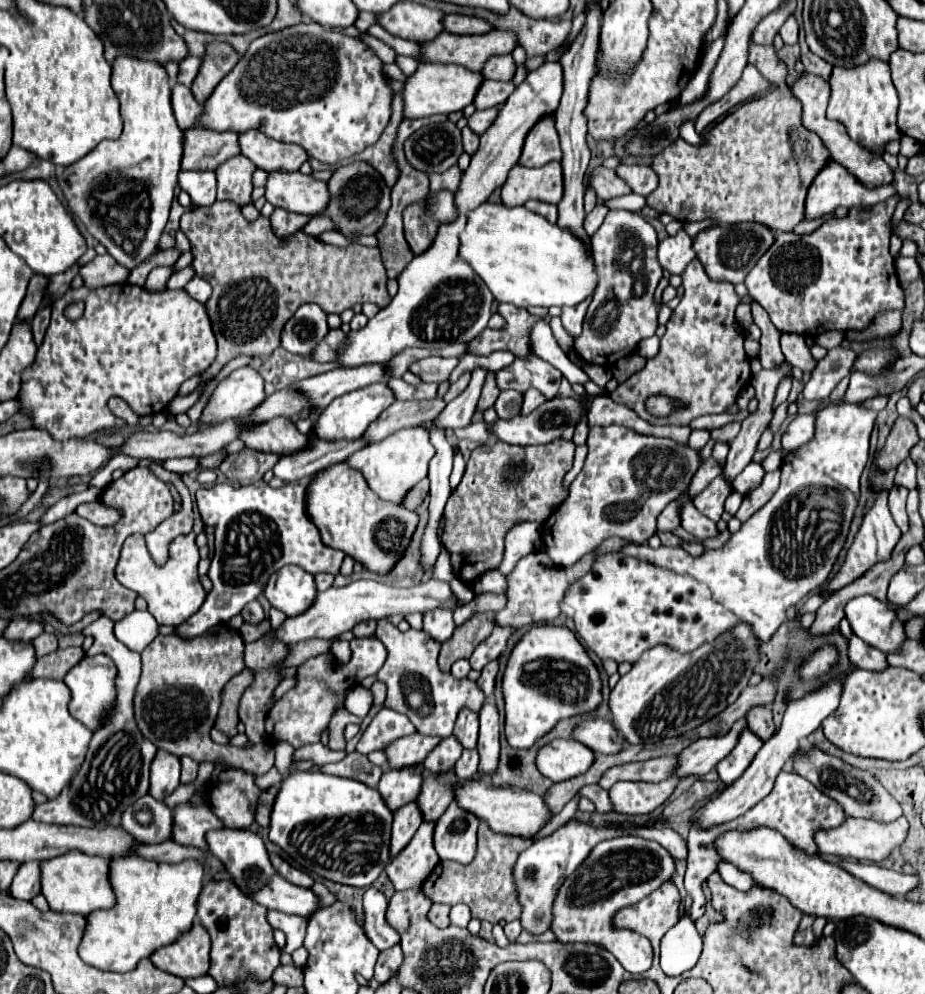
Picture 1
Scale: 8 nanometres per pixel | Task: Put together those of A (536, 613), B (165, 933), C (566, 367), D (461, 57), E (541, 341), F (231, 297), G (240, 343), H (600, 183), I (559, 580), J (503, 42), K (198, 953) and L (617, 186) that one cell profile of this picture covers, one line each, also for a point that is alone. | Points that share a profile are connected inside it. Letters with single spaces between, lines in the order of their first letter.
A I
B
C E
D J
F G
H L
K

